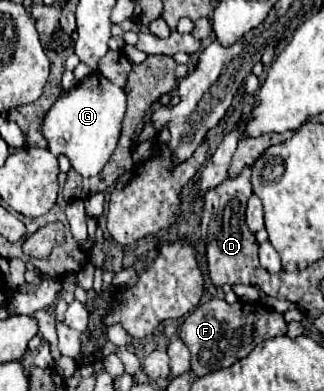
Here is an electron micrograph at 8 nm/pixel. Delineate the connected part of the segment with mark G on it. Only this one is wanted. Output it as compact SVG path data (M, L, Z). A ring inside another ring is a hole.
M94 71L78 87L66 91L46 113L42 133L48 141L48 149L54 155L64 153L70 159L72 167L82 177L96 177L108 163L112 151L116 149L124 111L126 111L124 89L112 85L98 71Z

